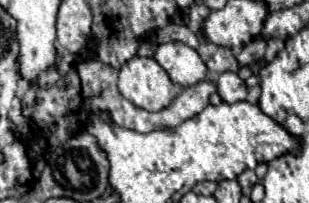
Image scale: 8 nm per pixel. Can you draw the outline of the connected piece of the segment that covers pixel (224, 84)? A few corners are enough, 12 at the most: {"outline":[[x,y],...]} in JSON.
{"outline":[[236,72],[220,74],[218,94],[224,102],[246,100],[248,86]]}

